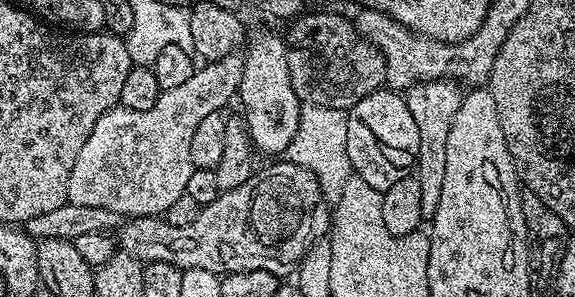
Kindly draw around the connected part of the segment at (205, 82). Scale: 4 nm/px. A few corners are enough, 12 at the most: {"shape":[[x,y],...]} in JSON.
{"shape":[[210,60],[151,110],[104,112],[72,203],[160,217],[187,190],[191,137],[238,95]]}

